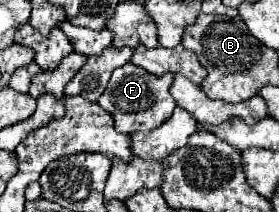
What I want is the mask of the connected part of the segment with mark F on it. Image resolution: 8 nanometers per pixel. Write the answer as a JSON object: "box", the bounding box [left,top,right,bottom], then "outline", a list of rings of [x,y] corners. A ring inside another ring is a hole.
{"box":[98,64,176,134],"outline":[[[126,64],[112,72],[110,82],[108,82],[104,94],[100,96],[98,104],[106,112],[112,114],[112,118],[116,122],[116,130],[122,134],[130,134],[130,132],[138,132],[138,130],[142,130],[142,132],[152,130],[158,124],[162,124],[164,120],[168,120],[176,108],[174,98],[168,90],[170,82],[172,82],[172,74],[154,76],[154,74],[148,74],[144,68]]]}

